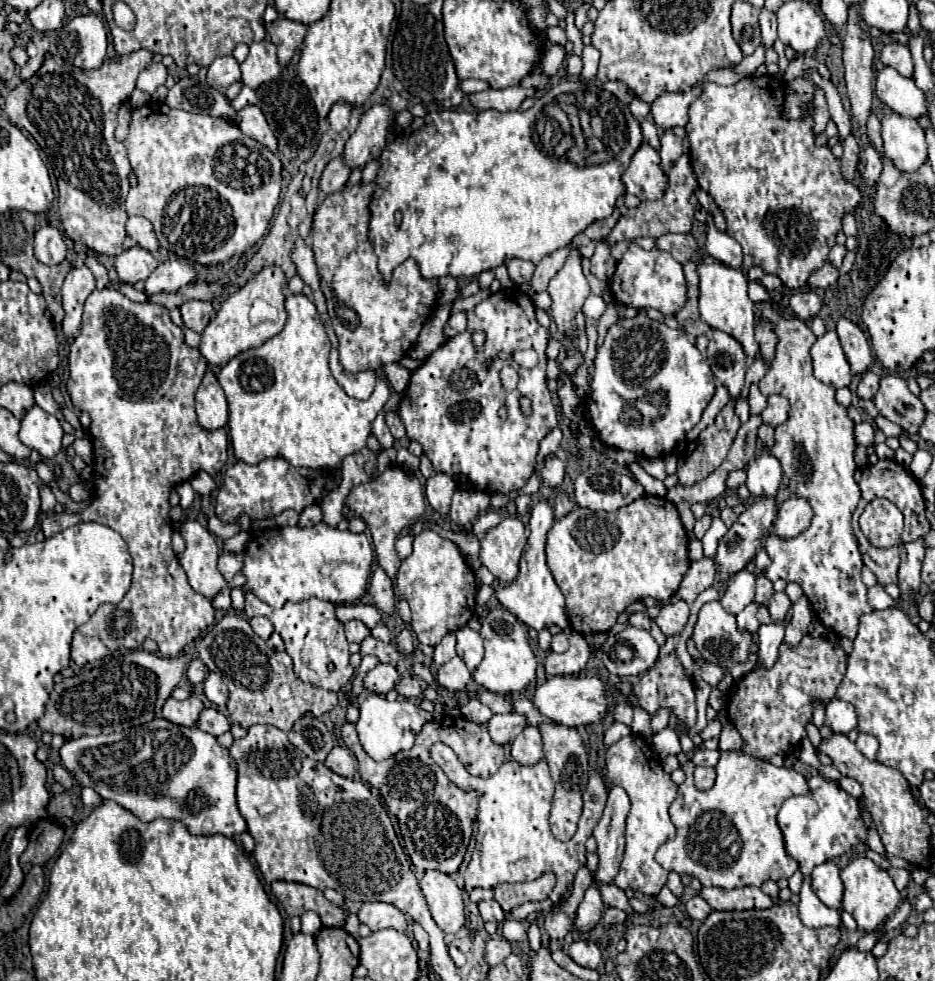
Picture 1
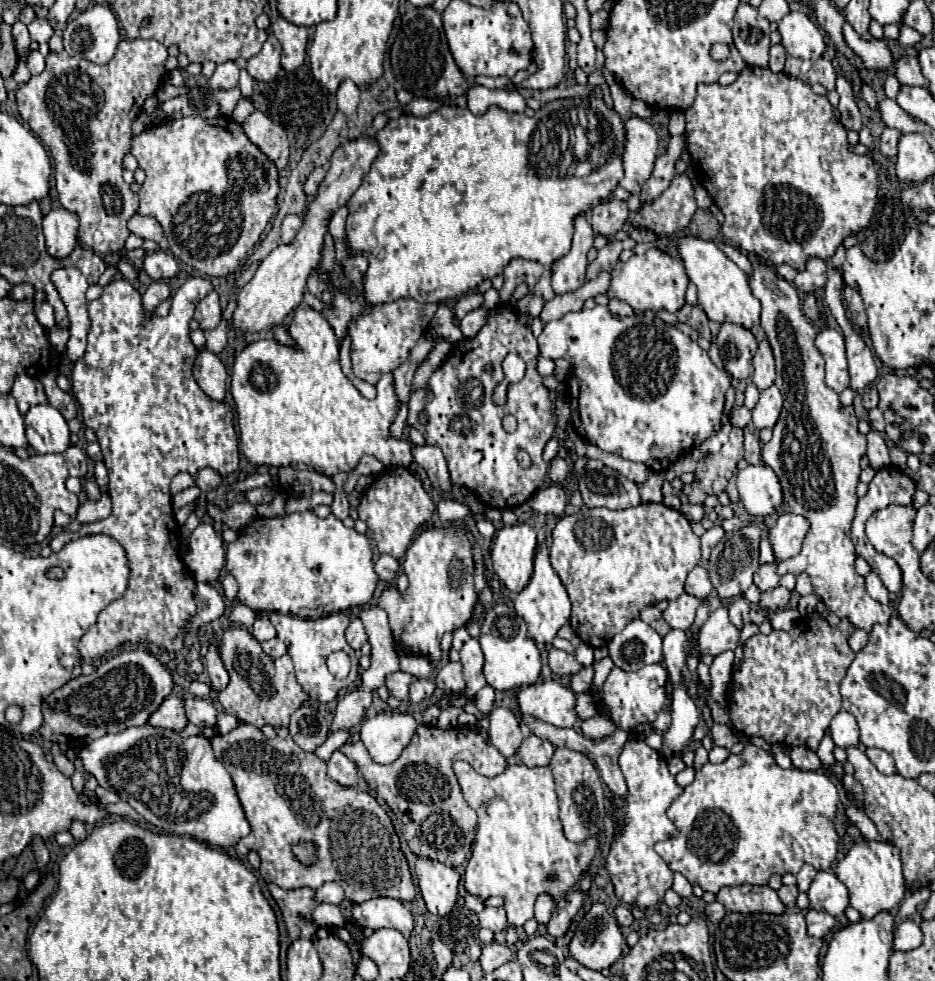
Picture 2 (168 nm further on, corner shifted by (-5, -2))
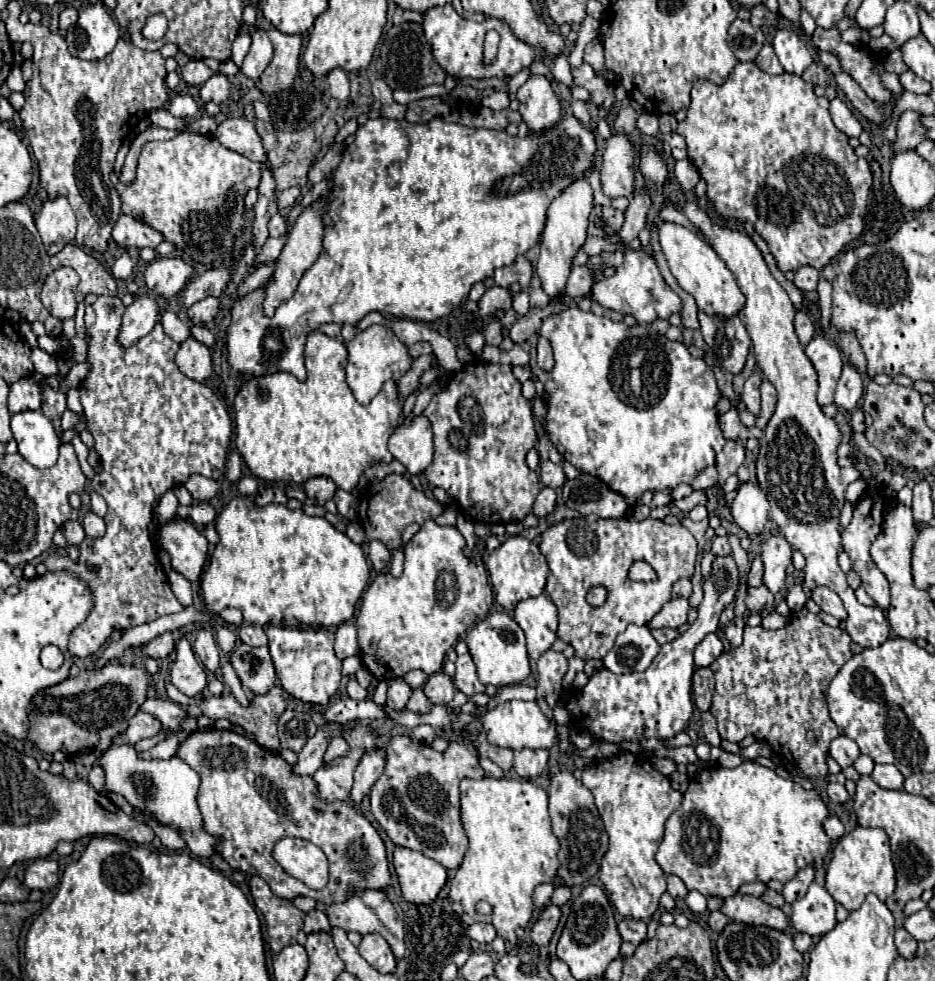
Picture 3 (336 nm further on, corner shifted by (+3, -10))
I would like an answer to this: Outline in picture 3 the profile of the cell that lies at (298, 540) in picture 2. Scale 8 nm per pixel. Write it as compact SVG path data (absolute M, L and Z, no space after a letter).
M233 498L225 510L219 514L219 518L215 520L217 524L217 534L219 534L219 544L215 546L211 558L209 558L209 566L207 570L203 572L203 578L201 578L201 590L203 590L203 600L205 600L205 606L207 606L207 612L209 616L217 616L223 608L239 608L245 622L249 624L257 624L257 626L289 626L289 628L331 628L331 626L339 626L343 622L349 622L355 614L355 606L357 606L357 600L361 598L363 590L367 588L369 584L369 566L367 566L367 560L365 560L365 554L361 550L359 544L353 544L349 540L347 534L339 532L337 528L333 528L325 518L321 516L307 516L303 510L291 510L283 504L267 504L267 506L255 506L255 502L251 498Z

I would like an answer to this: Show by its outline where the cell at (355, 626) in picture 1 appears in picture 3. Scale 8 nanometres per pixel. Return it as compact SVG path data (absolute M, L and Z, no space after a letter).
M345 622L335 632L335 652L337 658L343 660L347 656L359 654L359 640L357 640L357 628L353 622Z

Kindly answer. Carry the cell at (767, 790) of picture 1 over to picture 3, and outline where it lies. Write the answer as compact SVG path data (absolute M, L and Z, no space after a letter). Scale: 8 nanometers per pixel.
M751 760L737 768L707 766L691 782L683 794L681 806L667 818L665 836L657 850L657 862L665 874L679 876L689 890L699 890L703 896L729 898L743 882L789 882L805 866L819 868L829 852L831 840L823 830L827 804L817 790L805 790L793 780L777 776L775 770L759 766Z

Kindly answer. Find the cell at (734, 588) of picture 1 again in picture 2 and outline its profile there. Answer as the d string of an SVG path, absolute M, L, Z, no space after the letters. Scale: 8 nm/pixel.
M737 596L737 598L733 600L733 604L729 606L729 616L731 616L731 622L733 622L737 628L743 628L745 618L749 616L749 602L747 602L743 596Z

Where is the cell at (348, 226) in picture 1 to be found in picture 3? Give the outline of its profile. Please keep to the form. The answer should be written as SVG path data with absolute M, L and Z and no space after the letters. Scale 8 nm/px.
M373 324L373 326L365 328L363 332L359 332L351 342L347 342L347 350L349 350L349 364L345 368L347 384L359 404L369 404L373 400L373 396L381 390L383 382L387 382L387 380L399 382L399 378L413 364L413 358L409 356L409 350L405 348L405 344L391 330L387 330L385 326L379 326L379 324Z

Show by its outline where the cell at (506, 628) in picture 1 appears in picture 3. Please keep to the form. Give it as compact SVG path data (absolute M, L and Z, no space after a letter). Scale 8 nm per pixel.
M491 612L487 614L475 628L471 628L465 636L465 642L469 646L469 654L477 666L479 680L489 686L509 686L509 684L521 684L531 668L529 668L529 656L525 650L525 636L519 624L505 612Z

